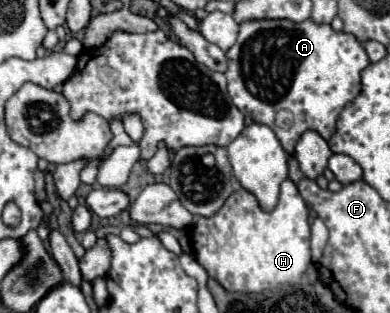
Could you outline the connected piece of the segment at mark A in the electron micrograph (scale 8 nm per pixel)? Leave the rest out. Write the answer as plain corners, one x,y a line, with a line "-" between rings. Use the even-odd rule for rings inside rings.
256,19
256,21
244,21
240,23
240,35
236,43
226,51
228,55
228,91
234,101
234,105
248,117
254,119
254,123
262,123
272,127
276,123
278,111
290,111
294,115
294,131
292,127
272,127
282,147
292,157
296,141
302,137
304,131
318,131
324,139
330,139
336,131
336,121
340,111
350,105
362,89
360,73
370,65
370,59
366,55
364,45
346,31
334,31
326,23
314,23
312,19
306,19
302,23
294,23
288,19

